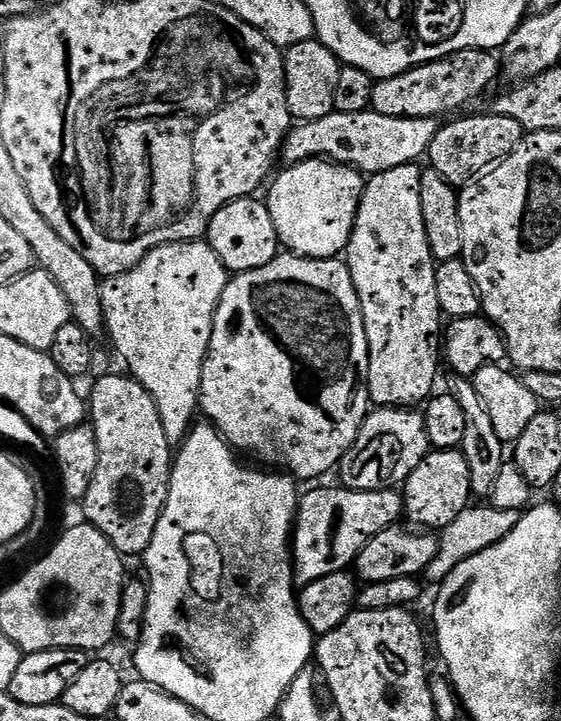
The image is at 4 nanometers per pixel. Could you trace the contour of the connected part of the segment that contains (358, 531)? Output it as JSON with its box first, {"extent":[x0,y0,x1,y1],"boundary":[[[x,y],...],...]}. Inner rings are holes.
{"extent":[290,487,405,585],"boundary":[[[335,487],[316,488],[299,497],[294,535],[290,540],[292,574],[297,585],[313,584],[318,578],[326,578],[326,574],[351,569],[362,546],[405,515],[403,495],[395,487],[373,492]]]}

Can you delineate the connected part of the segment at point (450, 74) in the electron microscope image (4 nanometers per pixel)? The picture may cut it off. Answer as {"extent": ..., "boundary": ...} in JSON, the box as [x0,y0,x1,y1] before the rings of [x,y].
{"extent":[371,48,501,118],"boundary":[[[467,48],[453,56],[445,56],[442,60],[419,64],[417,68],[411,68],[394,78],[377,80],[371,111],[386,114],[390,118],[444,118],[459,113],[464,110],[459,108],[478,99],[495,82],[496,75],[501,75],[501,61],[492,56],[495,55],[483,48]]]}

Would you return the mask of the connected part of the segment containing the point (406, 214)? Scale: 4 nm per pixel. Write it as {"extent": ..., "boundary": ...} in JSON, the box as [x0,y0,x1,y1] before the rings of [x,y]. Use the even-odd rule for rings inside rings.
{"extent":[346,163,442,408],"boundary":[[[419,163],[406,166],[394,166],[394,170],[373,172],[367,177],[364,193],[358,206],[358,214],[354,222],[354,230],[350,234],[350,242],[346,249],[346,263],[350,270],[350,278],[354,282],[354,290],[360,299],[360,309],[366,330],[368,343],[368,398],[376,408],[406,408],[420,406],[433,395],[432,387],[436,384],[436,371],[442,368],[442,313],[438,302],[438,290],[434,290],[437,261],[432,257],[430,242],[426,238],[426,222],[422,222],[422,194],[420,193],[420,174],[422,168]]]}

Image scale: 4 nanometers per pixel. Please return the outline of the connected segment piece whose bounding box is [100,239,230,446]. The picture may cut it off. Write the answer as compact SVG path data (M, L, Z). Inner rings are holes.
M199 239L158 246L150 250L138 266L117 276L109 276L100 285L107 339L112 339L132 379L148 391L150 398L154 398L162 418L162 430L166 430L166 438L174 446L183 444L194 427L195 416L198 416L202 370L212 337L212 319L229 279L230 273L222 258L214 254L208 243Z

